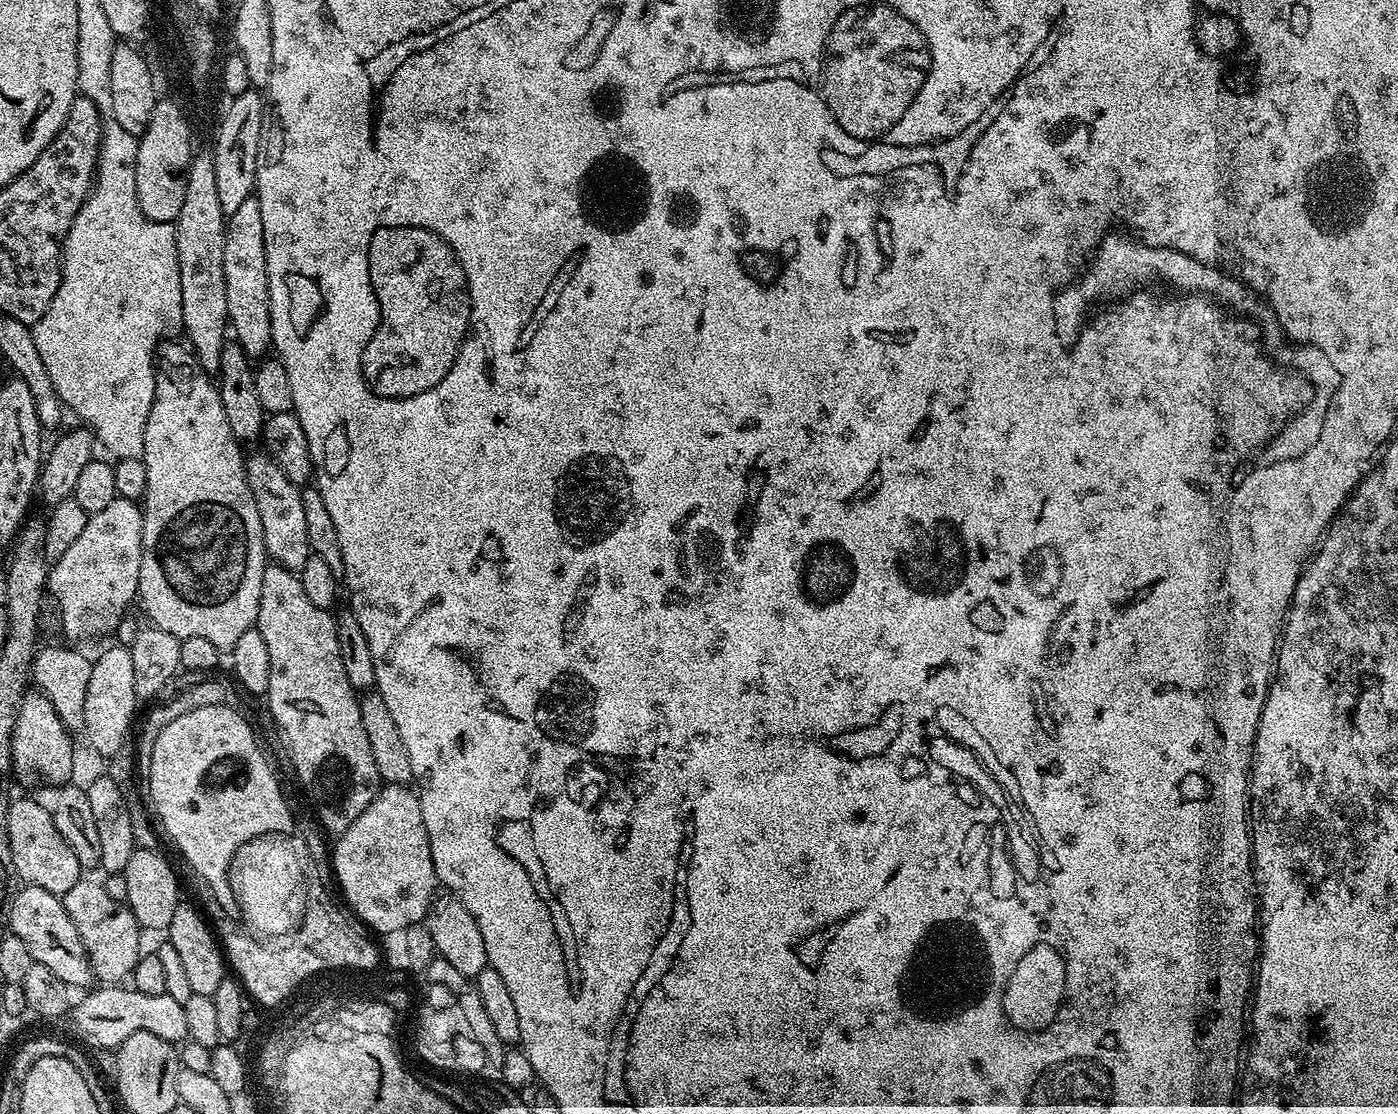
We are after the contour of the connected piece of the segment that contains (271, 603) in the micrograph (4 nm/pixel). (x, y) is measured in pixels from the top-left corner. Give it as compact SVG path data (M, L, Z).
M265 563L262 574L262 598L258 598L258 618L255 628L266 641L270 654L270 690L266 697L268 712L280 727L280 740L288 751L288 760L296 771L296 780L304 787L325 833L340 836L352 825L354 818L370 806L382 787L374 754L370 754L370 738L362 727L360 696L346 678L338 648L337 617L329 609L314 606L306 590L302 590L299 575L281 564Z

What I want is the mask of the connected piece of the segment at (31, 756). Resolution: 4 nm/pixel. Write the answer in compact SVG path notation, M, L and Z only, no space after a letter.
M38 690L29 691L18 710L12 735L12 770L24 780L49 780L52 786L63 786L71 781L74 763L73 733L58 718L54 706Z

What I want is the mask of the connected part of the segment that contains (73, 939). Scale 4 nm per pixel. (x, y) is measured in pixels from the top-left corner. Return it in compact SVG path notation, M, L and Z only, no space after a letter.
M24 884L17 887L12 903L8 905L6 927L11 935L26 942L35 963L54 970L69 988L84 990L93 983L92 967L82 946L82 938L78 938L78 930L74 930L74 922L70 922L70 914L66 914L61 897L50 894L50 890L42 890L42 886Z

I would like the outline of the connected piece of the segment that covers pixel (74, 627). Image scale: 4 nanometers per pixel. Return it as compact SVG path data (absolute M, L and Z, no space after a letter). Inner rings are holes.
M118 498L106 510L91 513L80 537L49 567L46 592L56 599L65 641L92 640L119 626L124 611L134 604L140 591L143 529L141 505Z

